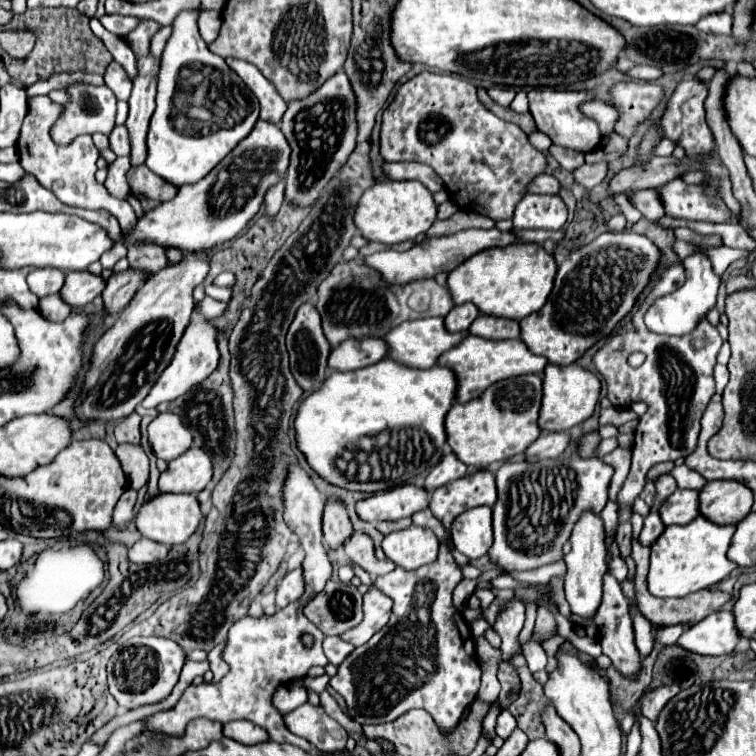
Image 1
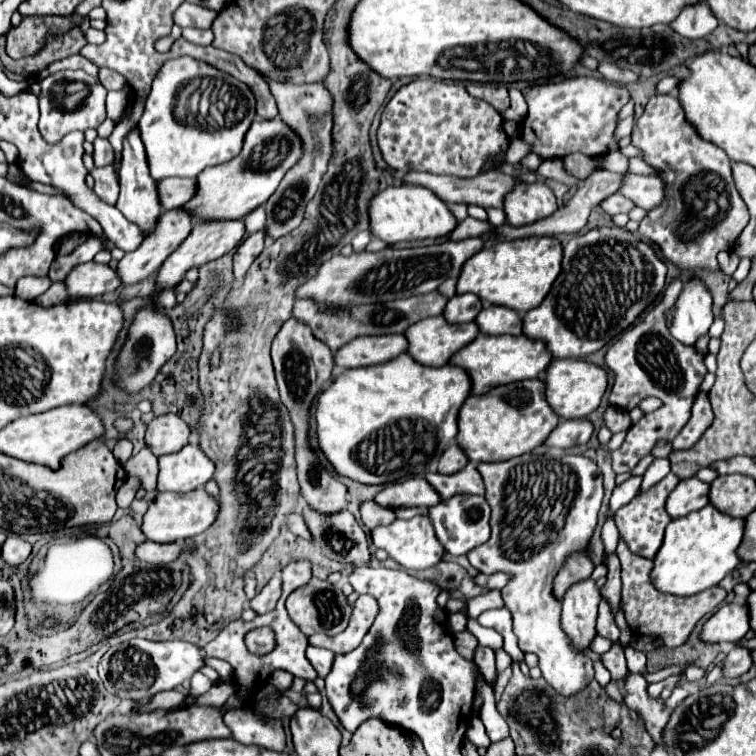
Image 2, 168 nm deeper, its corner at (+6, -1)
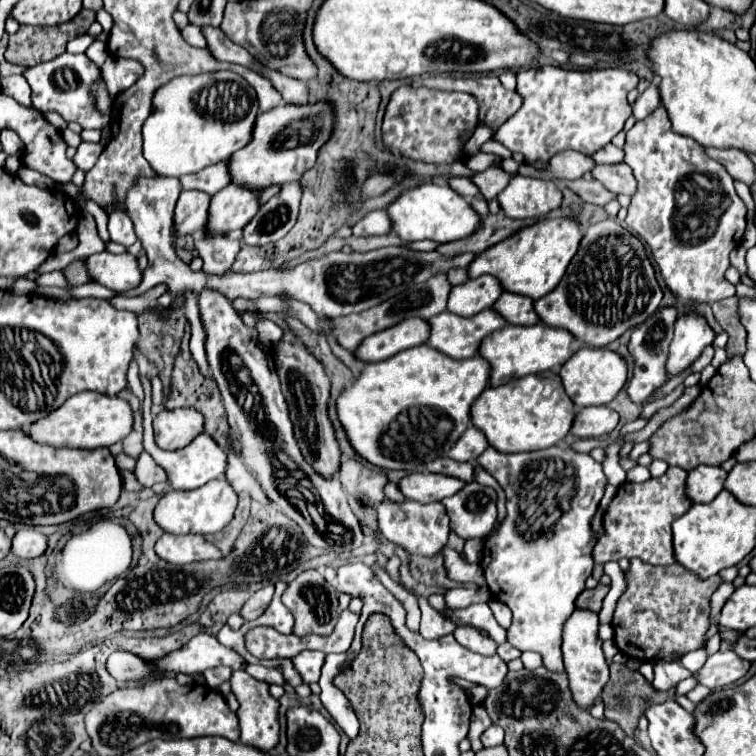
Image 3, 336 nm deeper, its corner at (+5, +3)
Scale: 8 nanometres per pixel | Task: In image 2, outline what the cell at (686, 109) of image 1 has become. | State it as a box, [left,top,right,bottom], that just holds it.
[632,95,750,271]

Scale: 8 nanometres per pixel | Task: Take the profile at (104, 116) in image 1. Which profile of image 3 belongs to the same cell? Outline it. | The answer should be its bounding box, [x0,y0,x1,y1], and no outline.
[23,53,111,129]

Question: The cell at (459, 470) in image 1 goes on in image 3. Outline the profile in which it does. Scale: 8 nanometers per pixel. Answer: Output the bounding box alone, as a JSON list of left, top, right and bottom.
[447,427,489,461]

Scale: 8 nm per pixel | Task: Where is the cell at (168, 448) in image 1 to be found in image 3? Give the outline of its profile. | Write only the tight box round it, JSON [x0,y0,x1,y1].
[153,409,203,451]

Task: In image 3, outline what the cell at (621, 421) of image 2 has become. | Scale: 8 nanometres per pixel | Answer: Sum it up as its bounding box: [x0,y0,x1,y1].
[571,407,619,437]

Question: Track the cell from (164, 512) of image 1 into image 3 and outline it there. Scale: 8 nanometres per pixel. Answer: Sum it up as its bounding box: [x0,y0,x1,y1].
[153,479,237,535]

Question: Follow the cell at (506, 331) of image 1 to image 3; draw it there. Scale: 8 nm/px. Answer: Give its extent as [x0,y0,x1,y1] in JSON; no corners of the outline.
[493,291,539,325]

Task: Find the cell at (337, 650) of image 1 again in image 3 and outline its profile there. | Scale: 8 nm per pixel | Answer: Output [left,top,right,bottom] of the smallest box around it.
[293,651,325,683]

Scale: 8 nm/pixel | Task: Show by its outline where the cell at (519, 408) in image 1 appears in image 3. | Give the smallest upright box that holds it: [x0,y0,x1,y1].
[471,373,573,453]

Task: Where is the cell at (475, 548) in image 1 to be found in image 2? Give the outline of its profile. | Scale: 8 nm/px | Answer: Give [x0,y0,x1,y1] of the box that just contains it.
[428,495,490,555]

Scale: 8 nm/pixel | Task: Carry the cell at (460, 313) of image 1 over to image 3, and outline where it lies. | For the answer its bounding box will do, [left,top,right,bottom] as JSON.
[447,275,503,317]

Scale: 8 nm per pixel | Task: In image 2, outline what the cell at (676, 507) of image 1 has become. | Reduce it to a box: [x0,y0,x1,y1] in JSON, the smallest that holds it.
[666,477,710,519]

